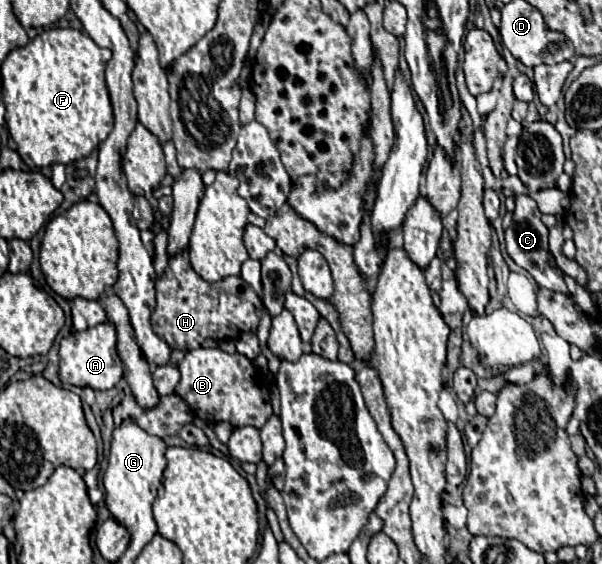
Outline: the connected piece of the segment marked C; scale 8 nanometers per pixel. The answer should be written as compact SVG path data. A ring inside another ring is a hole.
M515 196L515 214L511 226L505 230L507 240L507 252L513 258L513 262L521 268L525 268L539 286L551 288L555 292L567 294L567 284L563 280L563 272L551 264L551 250L549 250L549 230L541 222L541 212L533 198L529 196Z

